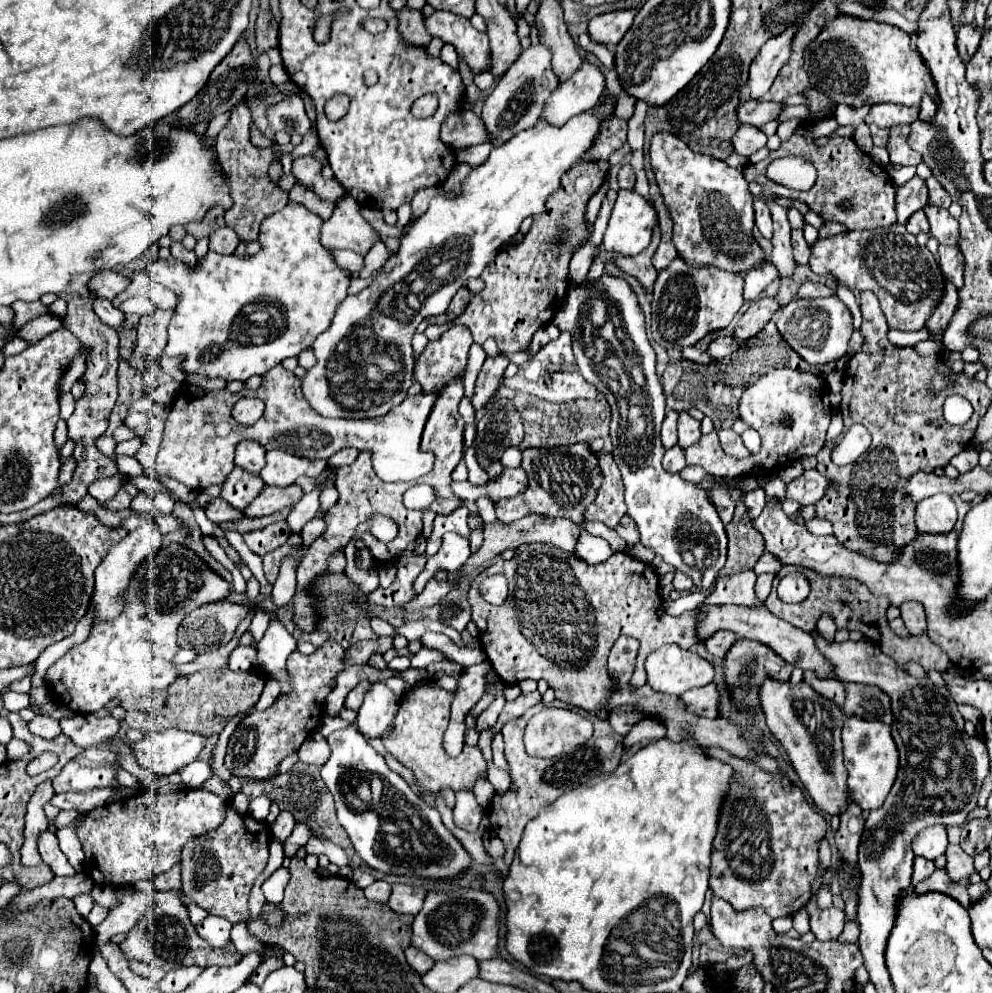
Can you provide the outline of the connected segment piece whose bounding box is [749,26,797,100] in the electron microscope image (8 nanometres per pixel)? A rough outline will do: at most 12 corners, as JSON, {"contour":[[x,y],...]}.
{"contour":[[797,26],[765,42],[749,74],[749,96],[759,100],[789,60]]}

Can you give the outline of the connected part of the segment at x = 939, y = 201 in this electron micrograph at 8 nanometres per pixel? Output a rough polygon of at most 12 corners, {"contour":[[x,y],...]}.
{"contour":[[935,176],[927,178],[929,202],[949,208],[951,198]]}

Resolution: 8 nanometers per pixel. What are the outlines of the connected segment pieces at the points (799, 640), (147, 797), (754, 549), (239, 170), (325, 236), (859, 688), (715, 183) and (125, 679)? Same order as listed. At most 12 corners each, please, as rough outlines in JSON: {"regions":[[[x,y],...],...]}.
{"regions":[[[701,606],[701,640],[717,630],[757,640],[791,666],[837,678],[813,636],[763,608]],[[207,790],[137,794],[87,812],[97,884],[133,886],[225,820]],[[743,494],[729,526],[727,564],[719,576],[753,570],[765,552],[761,534],[747,518]],[[287,80],[253,86],[217,136],[233,208],[225,222],[243,242],[289,202],[269,180],[271,150],[249,142],[257,96],[293,96]],[[349,194],[323,222],[319,240],[365,256],[379,236]],[[847,684],[847,716],[893,722],[889,696]],[[675,134],[649,146],[691,266],[743,274],[767,256],[753,238],[741,170]],[[181,544],[47,672],[65,706],[159,710],[177,628],[229,584]]]}

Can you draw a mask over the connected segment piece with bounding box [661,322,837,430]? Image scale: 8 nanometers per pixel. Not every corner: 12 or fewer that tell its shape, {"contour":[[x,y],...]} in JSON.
{"contour":[[775,322],[717,364],[671,360],[667,408],[699,408],[715,430],[739,420],[745,386],[777,366],[809,366]]}

